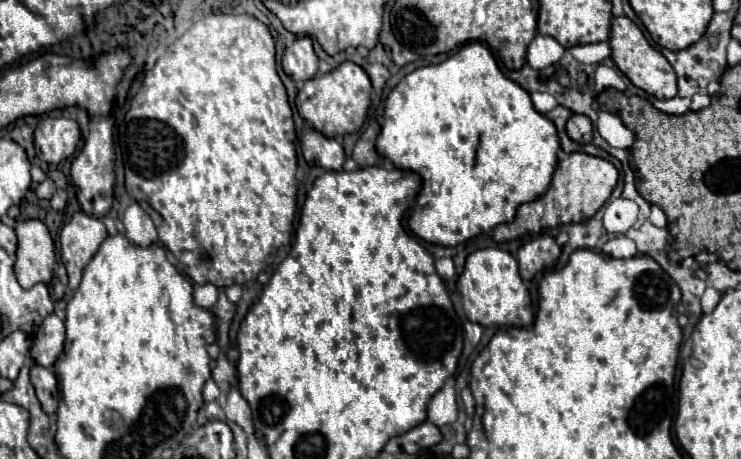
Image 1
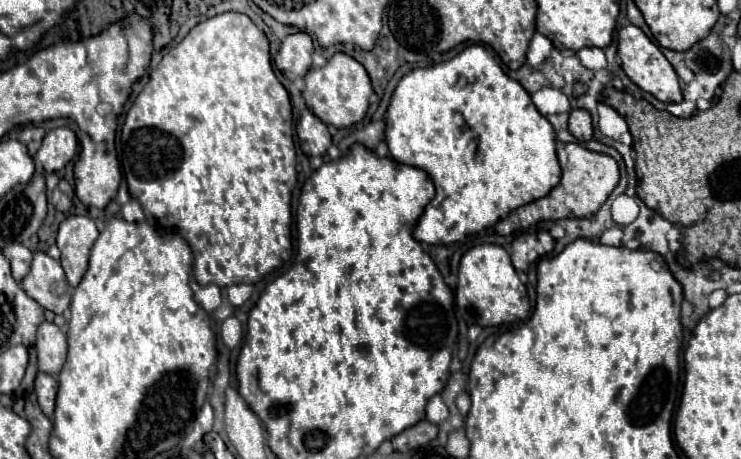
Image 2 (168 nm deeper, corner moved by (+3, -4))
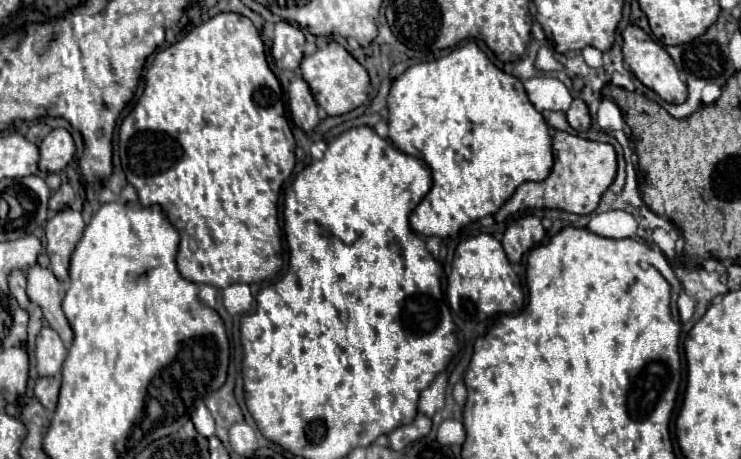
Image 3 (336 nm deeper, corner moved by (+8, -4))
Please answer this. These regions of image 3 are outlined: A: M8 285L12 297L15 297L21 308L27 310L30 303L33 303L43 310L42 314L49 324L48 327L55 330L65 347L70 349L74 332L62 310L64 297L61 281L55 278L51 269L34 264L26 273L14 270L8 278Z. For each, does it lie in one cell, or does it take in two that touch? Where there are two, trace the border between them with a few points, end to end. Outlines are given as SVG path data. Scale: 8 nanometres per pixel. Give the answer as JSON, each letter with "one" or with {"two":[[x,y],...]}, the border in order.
{"A":{"two":[[26,273],[25,292],[30,302]]}}

